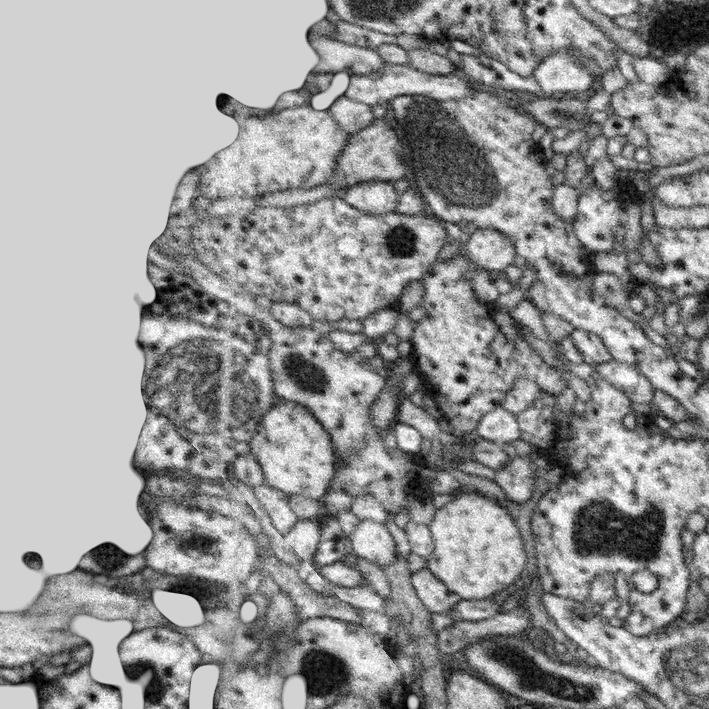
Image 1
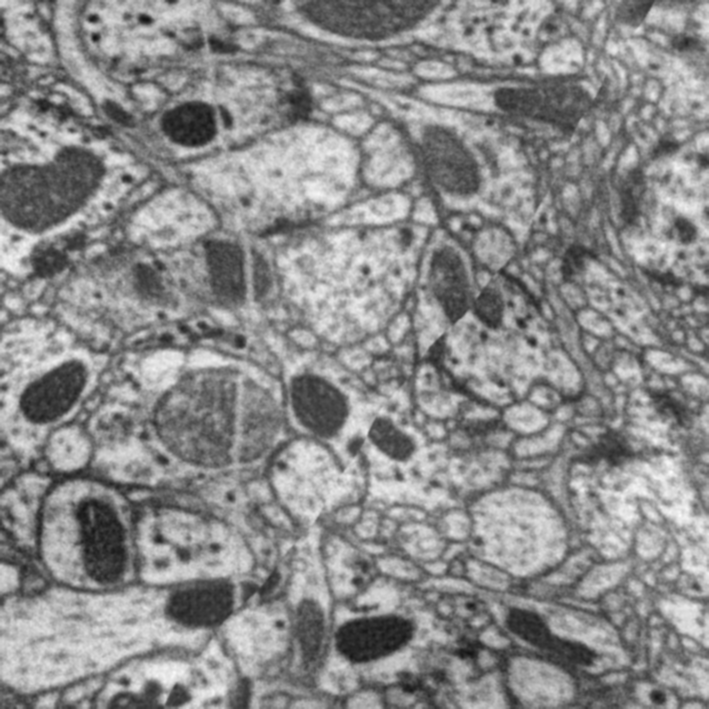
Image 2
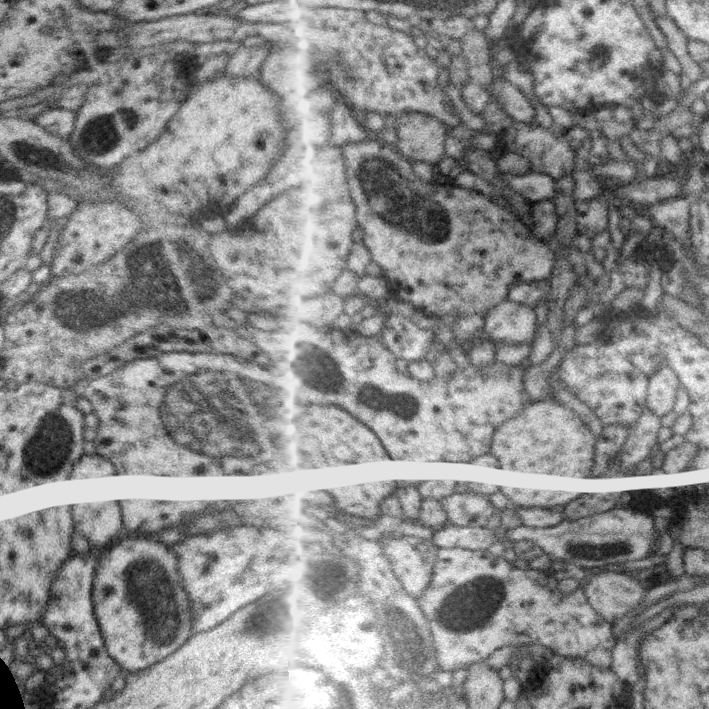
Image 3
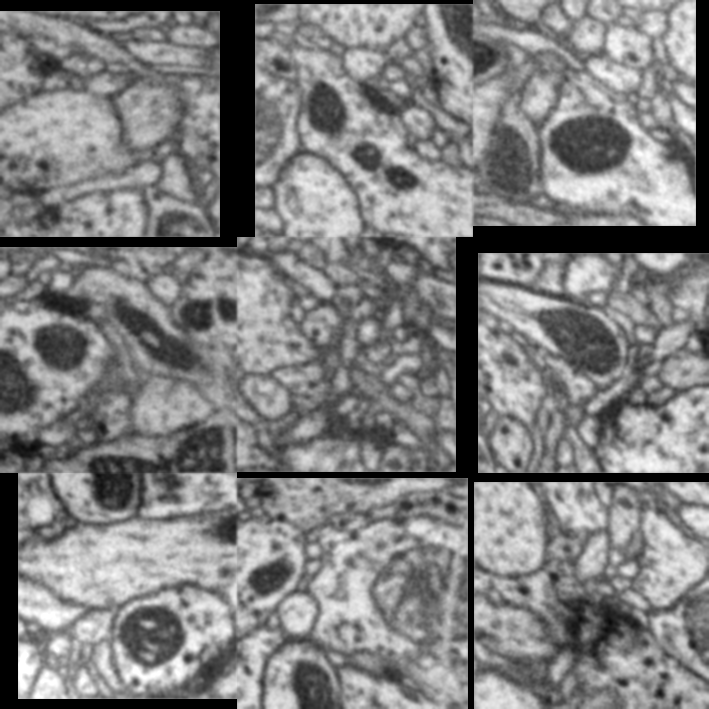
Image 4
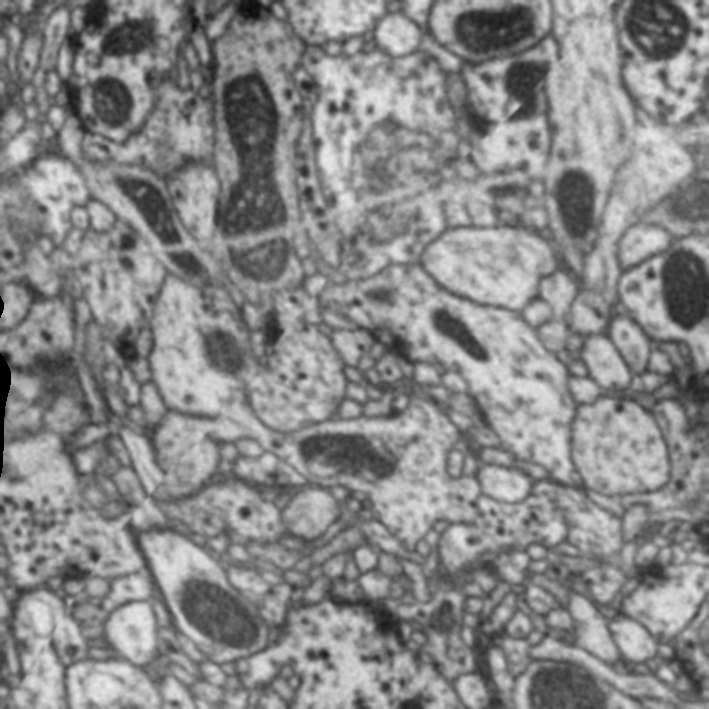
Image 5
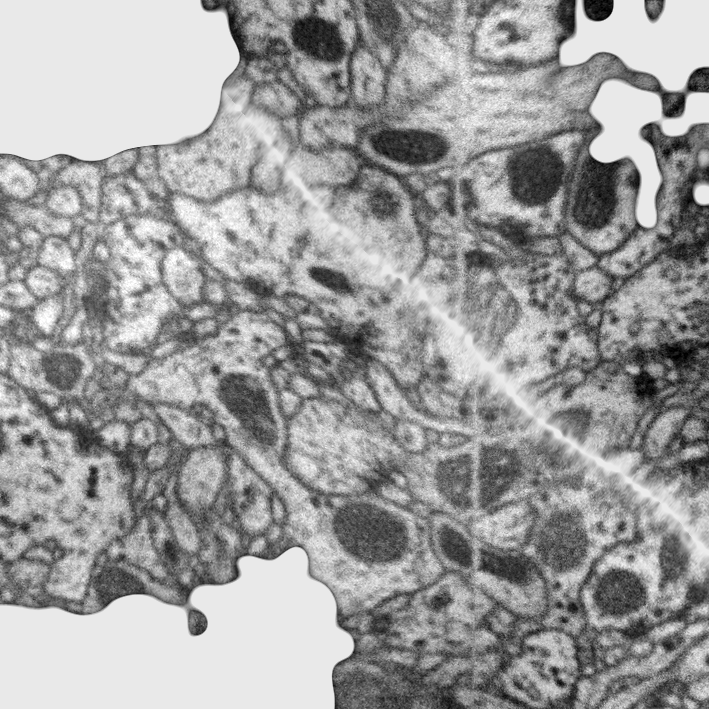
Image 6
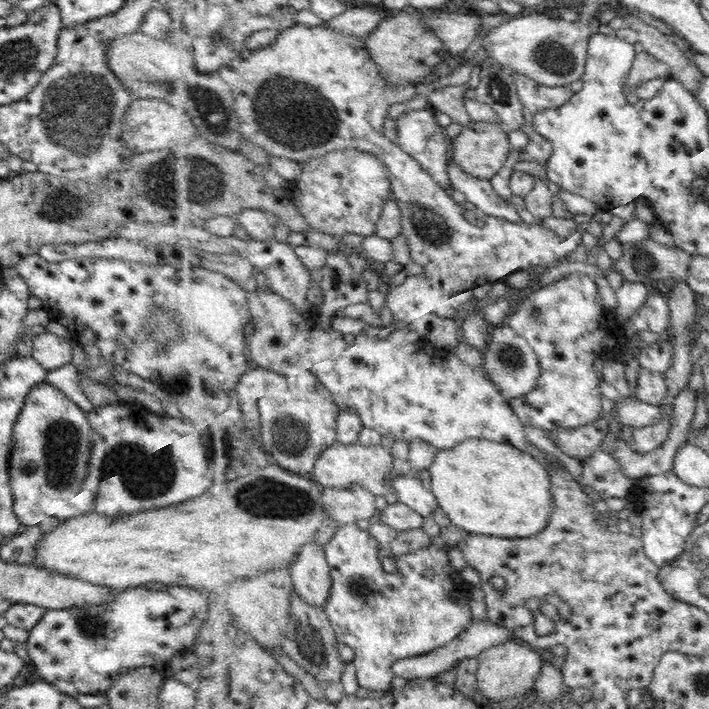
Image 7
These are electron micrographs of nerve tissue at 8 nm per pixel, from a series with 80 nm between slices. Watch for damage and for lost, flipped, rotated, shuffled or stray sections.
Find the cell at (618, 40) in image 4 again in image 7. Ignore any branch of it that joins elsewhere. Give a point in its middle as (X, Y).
(408, 489)

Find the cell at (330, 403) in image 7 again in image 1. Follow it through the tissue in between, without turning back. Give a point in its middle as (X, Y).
(295, 450)

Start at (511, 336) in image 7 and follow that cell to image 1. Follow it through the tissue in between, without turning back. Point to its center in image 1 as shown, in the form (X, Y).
(499, 427)

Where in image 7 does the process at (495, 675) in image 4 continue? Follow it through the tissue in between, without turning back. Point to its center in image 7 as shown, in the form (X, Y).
(509, 670)

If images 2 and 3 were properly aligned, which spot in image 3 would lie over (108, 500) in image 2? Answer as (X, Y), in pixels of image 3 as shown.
(152, 556)

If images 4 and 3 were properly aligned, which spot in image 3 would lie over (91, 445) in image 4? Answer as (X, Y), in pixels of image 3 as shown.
(44, 286)

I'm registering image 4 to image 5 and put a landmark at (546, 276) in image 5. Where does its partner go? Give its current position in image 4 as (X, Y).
(545, 15)

